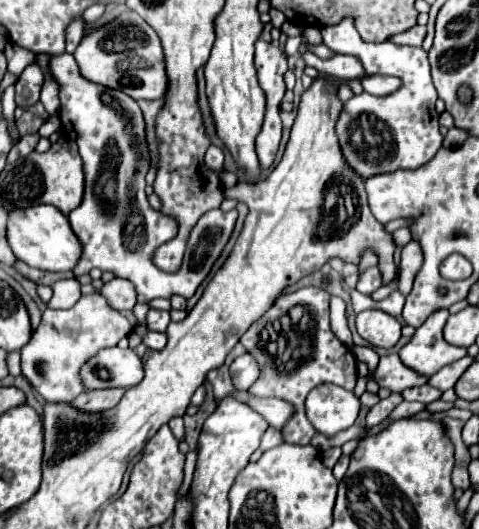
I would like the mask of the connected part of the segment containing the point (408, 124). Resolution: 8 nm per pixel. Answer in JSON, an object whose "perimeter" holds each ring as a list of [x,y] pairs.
{"perimeter":[[[342,19],[342,23],[334,27],[320,27],[320,31],[324,37],[324,45],[328,45],[334,53],[358,57],[366,69],[366,75],[380,73],[402,79],[402,73],[408,73],[408,81],[404,81],[404,85],[392,95],[374,97],[370,93],[360,93],[344,103],[344,111],[340,115],[336,131],[348,165],[358,175],[368,179],[376,173],[416,169],[428,163],[444,141],[444,137],[438,131],[438,113],[434,109],[438,95],[430,77],[428,52],[422,47],[366,43],[358,35],[352,19]]]}

